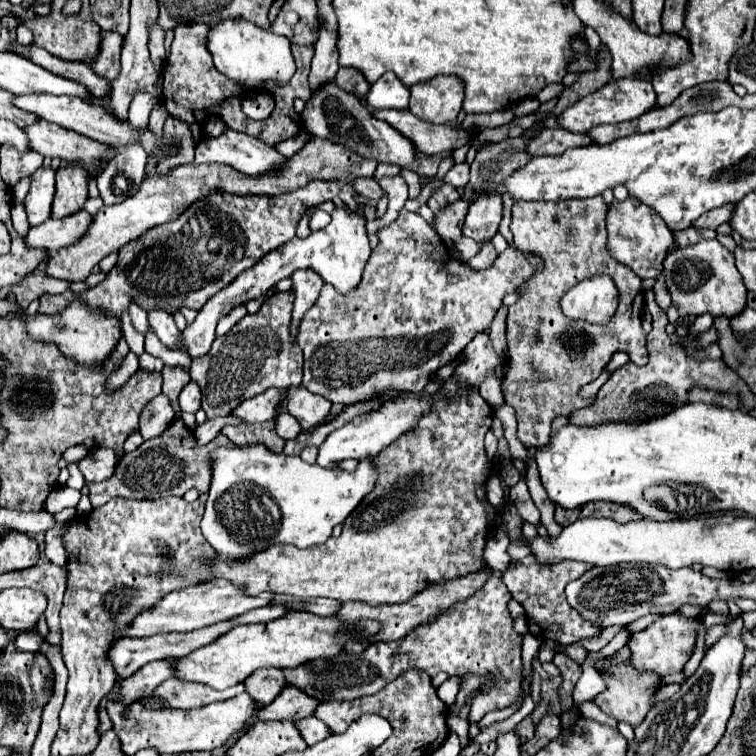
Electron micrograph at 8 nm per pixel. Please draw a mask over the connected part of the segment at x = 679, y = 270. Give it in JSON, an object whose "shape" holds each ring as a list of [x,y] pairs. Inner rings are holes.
{"shape":[[[704,239],[700,243],[674,249],[664,259],[664,281],[670,291],[672,305],[680,311],[680,315],[700,315],[712,313],[718,315],[738,315],[746,307],[746,287],[742,283],[742,275],[734,265],[734,253],[722,247],[716,239]]]}

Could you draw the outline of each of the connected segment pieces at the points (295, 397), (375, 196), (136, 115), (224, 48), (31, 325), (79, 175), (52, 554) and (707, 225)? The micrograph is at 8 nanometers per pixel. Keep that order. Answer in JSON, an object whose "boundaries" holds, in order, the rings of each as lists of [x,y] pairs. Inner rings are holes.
{"boundaries":[[[[290,387],[286,411],[298,419],[304,431],[310,431],[326,423],[330,409],[332,409],[332,403],[328,399],[322,399],[322,395],[314,395],[304,387]]],[[[360,179],[358,183],[354,183],[354,189],[356,189],[360,195],[364,195],[366,199],[376,201],[376,203],[386,195],[384,189],[382,189],[374,179]]],[[[138,93],[134,97],[134,101],[130,103],[130,111],[128,111],[128,119],[136,125],[136,127],[146,127],[148,125],[148,117],[150,111],[154,107],[154,97],[146,95],[146,93]]],[[[226,19],[214,25],[208,35],[208,49],[214,57],[216,69],[244,89],[262,87],[264,81],[276,81],[276,85],[282,87],[296,73],[290,39],[280,37],[266,29],[254,27],[252,23],[246,23],[246,21],[236,23],[234,19]]],[[[82,301],[70,303],[62,313],[58,315],[30,315],[24,319],[30,335],[34,339],[42,341],[54,341],[64,355],[74,357],[80,365],[94,365],[100,363],[110,351],[116,347],[116,341],[120,337],[120,321],[114,317],[104,315],[102,311],[88,309]]],[[[60,167],[56,171],[56,195],[52,217],[64,219],[80,211],[88,199],[88,171],[84,167]]],[[[58,523],[58,527],[46,531],[44,553],[46,553],[46,557],[48,557],[54,565],[60,565],[60,567],[66,565],[68,555],[66,555],[64,545],[62,545],[62,525],[60,525],[60,523]]],[[[734,205],[716,207],[716,209],[700,215],[700,217],[694,221],[694,225],[696,225],[698,229],[716,229],[718,225],[722,225],[722,223],[726,223],[726,221],[730,219],[730,211],[732,211],[732,209],[734,209]]]]}

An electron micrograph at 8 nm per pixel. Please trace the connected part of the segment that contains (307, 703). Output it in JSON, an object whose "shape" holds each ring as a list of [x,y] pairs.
{"shape":[[[286,687],[270,705],[266,705],[260,713],[260,721],[284,721],[284,719],[302,719],[314,715],[314,709],[320,705],[318,699],[306,695],[298,687]]]}

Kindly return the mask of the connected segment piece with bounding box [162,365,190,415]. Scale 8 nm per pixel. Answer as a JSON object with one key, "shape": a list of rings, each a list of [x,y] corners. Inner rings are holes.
{"shape":[[[164,367],[162,369],[162,377],[164,377],[164,387],[162,393],[170,399],[170,405],[174,409],[176,415],[180,415],[180,407],[178,407],[178,393],[182,391],[182,387],[186,383],[190,383],[190,375],[186,369],[182,367]]]}

